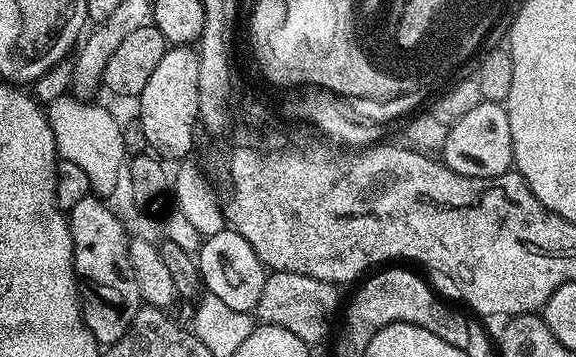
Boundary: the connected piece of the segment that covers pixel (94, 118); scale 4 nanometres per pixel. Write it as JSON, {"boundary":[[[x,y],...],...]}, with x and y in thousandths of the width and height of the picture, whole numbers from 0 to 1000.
{"boundary":[[[116,263],[97,275],[80,303],[102,445],[139,465],[153,493],[158,535],[174,555],[188,555],[203,527],[208,482],[214,485],[219,459],[222,429],[214,398],[214,350],[188,305],[127,269]]]}

